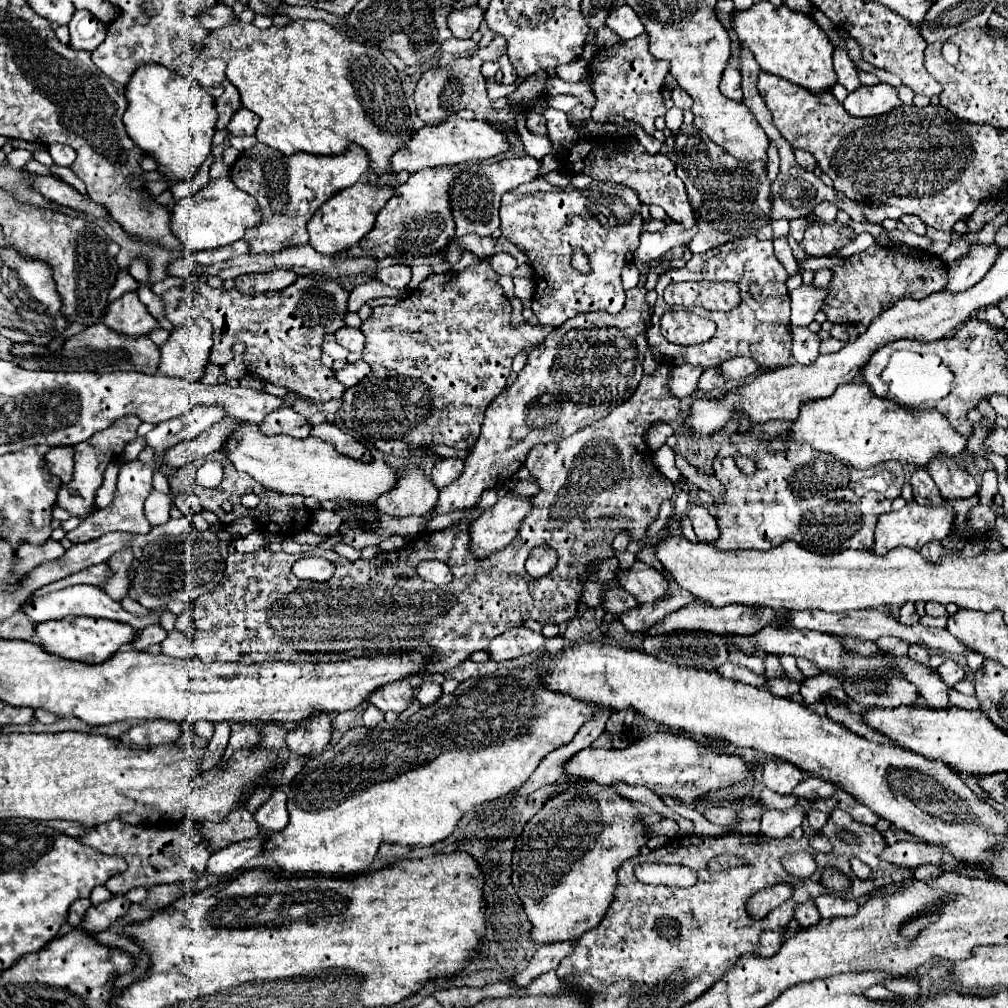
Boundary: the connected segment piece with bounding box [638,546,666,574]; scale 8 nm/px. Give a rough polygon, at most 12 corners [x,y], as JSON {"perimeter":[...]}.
{"perimeter":[[644,546],[638,554],[638,560],[652,568],[660,570],[662,564],[654,556],[654,546]]}

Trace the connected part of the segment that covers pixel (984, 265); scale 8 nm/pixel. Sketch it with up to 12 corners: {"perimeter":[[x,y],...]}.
{"perimeter":[[972,244],[950,264],[946,290],[964,292],[986,276],[996,244]]}

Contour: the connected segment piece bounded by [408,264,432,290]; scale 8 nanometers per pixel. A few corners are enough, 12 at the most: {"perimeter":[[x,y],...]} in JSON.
{"perimeter":[[428,264],[412,266],[410,288],[418,288],[432,274]]}

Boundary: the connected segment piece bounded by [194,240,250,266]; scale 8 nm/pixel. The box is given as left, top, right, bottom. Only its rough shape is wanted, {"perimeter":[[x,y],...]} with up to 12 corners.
{"perimeter":[[244,240],[236,244],[196,252],[196,262],[210,266],[248,254]]}

